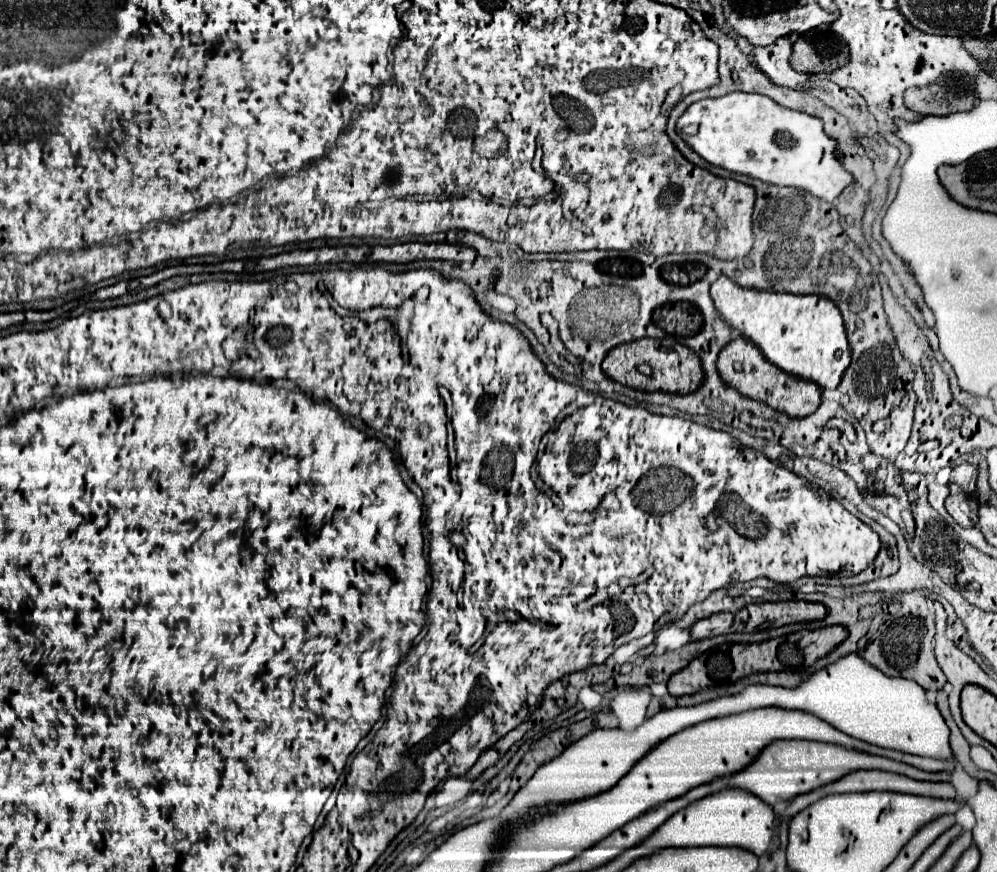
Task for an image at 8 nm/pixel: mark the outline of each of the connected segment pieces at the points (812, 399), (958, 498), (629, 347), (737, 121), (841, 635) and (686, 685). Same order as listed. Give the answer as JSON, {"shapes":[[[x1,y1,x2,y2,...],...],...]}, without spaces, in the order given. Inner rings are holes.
{"shapes":[[[737,336,733,338,719,354,719,360,717,360,717,370,719,370,719,376,721,380,735,388,739,394,743,396,749,396,753,400,759,400,767,406,771,406,773,410,777,412,785,412,793,418,803,418,803,416,809,416,817,410,817,406,821,404,821,390,815,382,807,382,807,380,801,380,801,378,795,378,783,370,779,370,777,366,769,364,765,360,765,356,745,338]],[[961,492,961,494,953,494,947,498,945,502,947,512,963,526,963,528,975,528,977,526,977,508,979,504,975,500,971,500,969,494]],[[641,338,641,340,631,340,625,344,615,346,613,350,607,352,605,360,603,360,603,372,625,386,643,390,643,392,655,392,655,390,663,390,663,392,677,392,677,394,687,394,693,392,703,378,703,370,701,370,701,360,699,356,687,348,685,344,671,340,671,338,663,338,663,340,655,340,655,338],[637,364,649,364,653,368,651,376,639,374,635,370]],[[733,92,721,98,699,100,677,120,677,128,685,124,697,126,697,136,685,136,685,142,709,164,729,172,775,186,803,188,827,202,833,202,853,182,853,176,837,160,835,142,823,132,823,124,817,118,781,108,765,96]],[[823,626,817,630,805,630,801,632,801,644,803,644,803,654,809,662,815,662,817,658,825,656,829,650,833,650,839,642,847,638,845,626]],[[703,654,693,658,689,662,689,666,685,666,683,670,675,672,669,682,667,682,667,690,673,696,683,696,683,694,693,694,697,690,703,690,707,686,713,686,715,682,709,680,707,674,707,666,703,664]]]}

